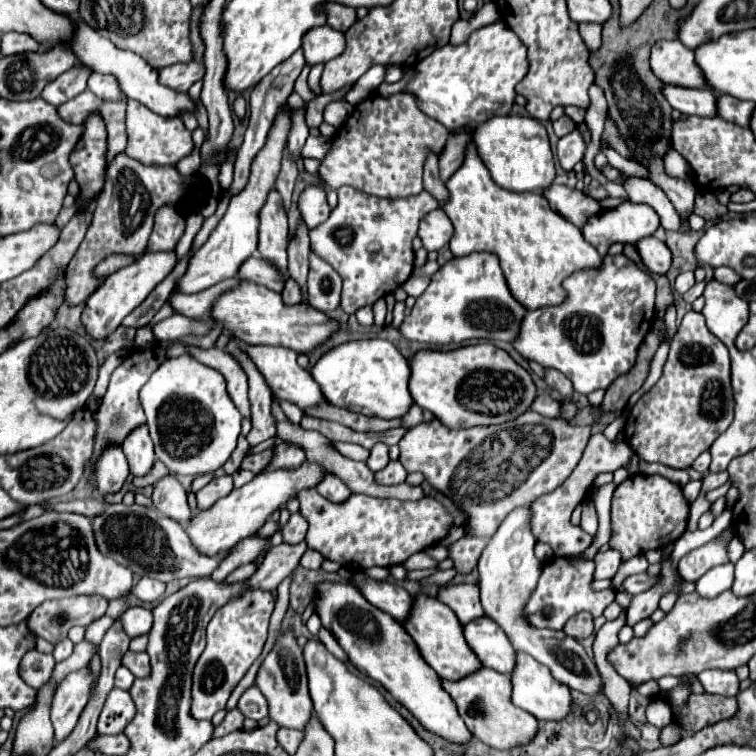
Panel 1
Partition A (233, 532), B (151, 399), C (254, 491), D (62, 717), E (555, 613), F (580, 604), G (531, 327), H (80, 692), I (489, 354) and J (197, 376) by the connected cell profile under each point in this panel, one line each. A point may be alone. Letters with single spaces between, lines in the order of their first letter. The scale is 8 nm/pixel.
A C
B J
D H
E F
G
I

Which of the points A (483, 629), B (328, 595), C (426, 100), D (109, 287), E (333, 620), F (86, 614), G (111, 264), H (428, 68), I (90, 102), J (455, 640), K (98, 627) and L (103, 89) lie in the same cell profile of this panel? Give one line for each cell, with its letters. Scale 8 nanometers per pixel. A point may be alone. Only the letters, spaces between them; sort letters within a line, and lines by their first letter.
A
B E
C H
D
F
G
I
J
K
L

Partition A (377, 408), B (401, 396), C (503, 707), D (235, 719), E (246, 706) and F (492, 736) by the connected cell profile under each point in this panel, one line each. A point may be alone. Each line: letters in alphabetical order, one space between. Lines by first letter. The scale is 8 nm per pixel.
A B
C F
D
E

